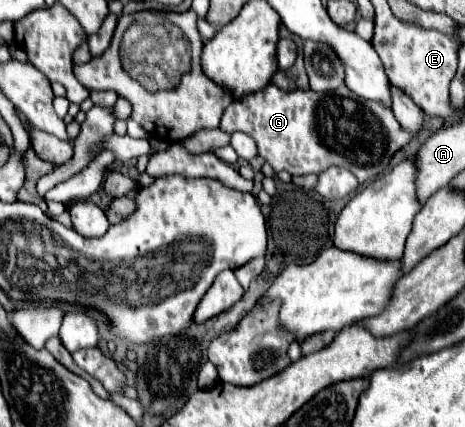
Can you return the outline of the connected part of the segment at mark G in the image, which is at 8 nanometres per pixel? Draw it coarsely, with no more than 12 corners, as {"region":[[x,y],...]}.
{"region":[[276,85],[230,103],[276,173],[380,175],[412,135],[380,103]]}

